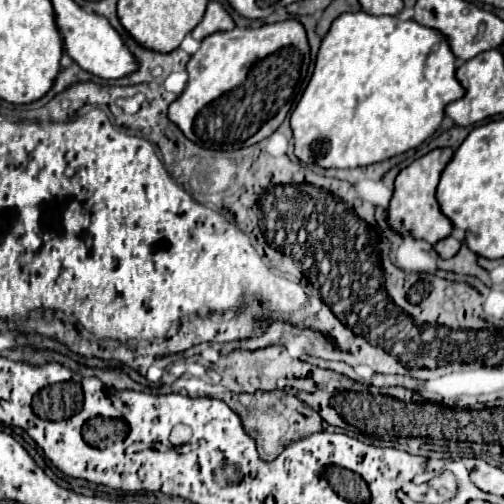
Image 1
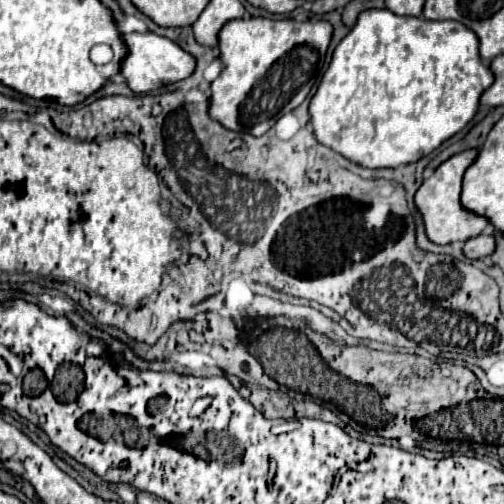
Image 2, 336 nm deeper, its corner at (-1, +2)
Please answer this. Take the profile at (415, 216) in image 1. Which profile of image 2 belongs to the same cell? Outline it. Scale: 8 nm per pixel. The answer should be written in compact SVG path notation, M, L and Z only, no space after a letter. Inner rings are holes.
M465 150L465 152L451 156L449 160L439 164L433 170L433 174L427 180L423 180L423 184L415 192L415 198L413 198L415 208L419 210L419 214L423 218L427 238L435 244L449 244L449 242L457 242L457 240L465 242L473 236L479 236L483 232L483 228L489 224L487 218L477 216L469 210L463 210L463 206L459 202L463 172L469 168L469 164L475 160L475 156L477 156L477 150Z

